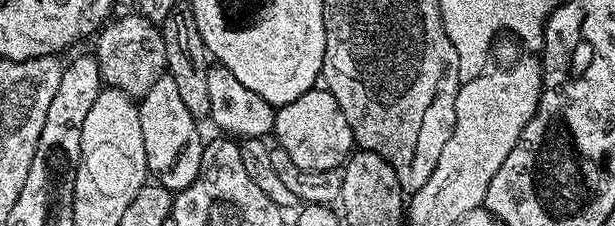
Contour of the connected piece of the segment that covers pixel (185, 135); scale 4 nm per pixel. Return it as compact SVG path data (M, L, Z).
M163 74L140 98L140 131L144 134L144 154L147 173L157 183L177 194L200 174L204 139L198 133L199 121L188 114L188 106L180 99L180 90L168 74Z

